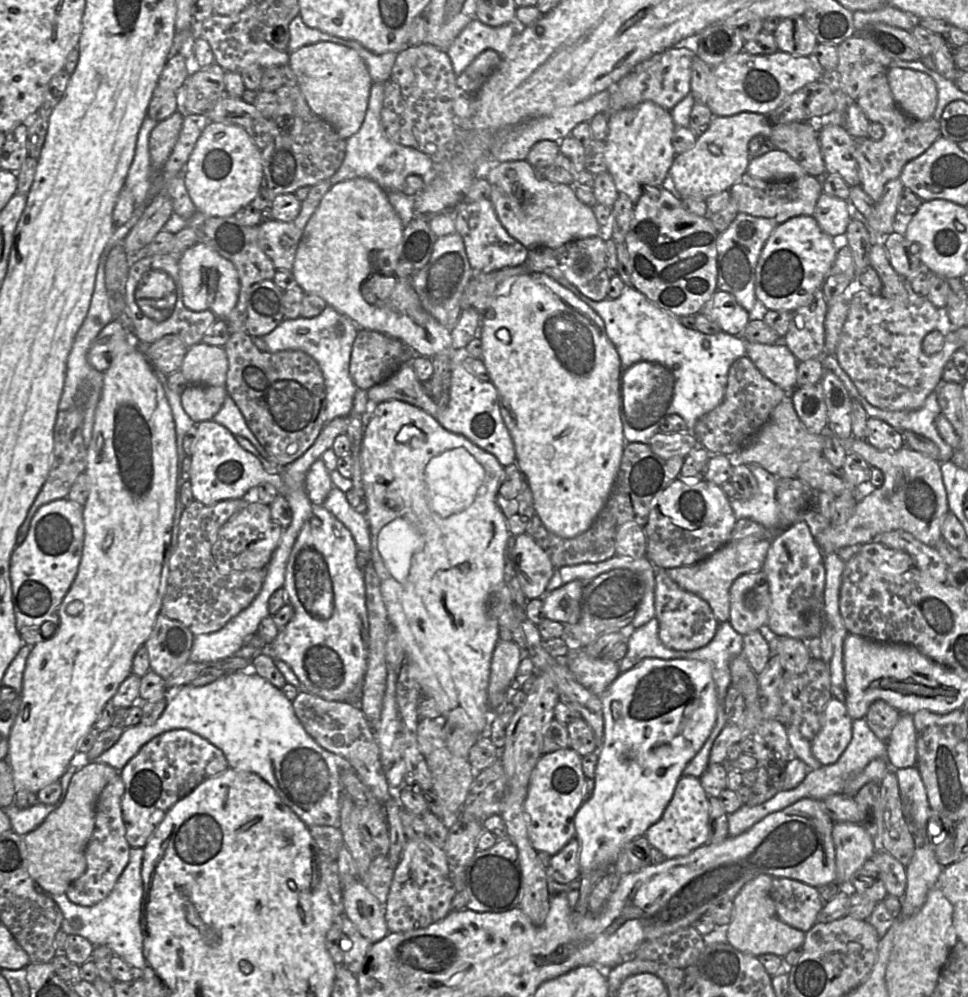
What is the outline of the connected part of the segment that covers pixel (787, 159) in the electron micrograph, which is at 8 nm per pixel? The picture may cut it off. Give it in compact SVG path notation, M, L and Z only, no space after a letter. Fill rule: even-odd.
M779 149L752 158L746 172L765 181L791 180L807 174L794 159Z

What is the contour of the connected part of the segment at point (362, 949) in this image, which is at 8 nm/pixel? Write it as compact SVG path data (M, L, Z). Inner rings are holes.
M338 914L335 922L340 923L343 934L342 965L352 974L357 975L364 965L366 954L372 943L359 932L356 925L345 914Z

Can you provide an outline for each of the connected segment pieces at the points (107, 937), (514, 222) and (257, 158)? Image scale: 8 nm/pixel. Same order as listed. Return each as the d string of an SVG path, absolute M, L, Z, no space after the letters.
M130 848L127 866L116 881L112 891L102 901L93 906L81 906L69 900L67 894L49 894L63 913L60 929L66 934L81 935L94 946L106 945L130 966L143 970L148 964L143 954L143 935L141 931L141 903L143 881L141 876L144 848Z
M526 160L494 163L486 169L486 179L491 186L490 200L498 219L509 235L527 249L537 247L557 248L573 240L601 235L602 229L596 220L592 207L577 199L574 186L555 184L547 179L538 180L535 177L533 166Z
M209 123L186 164L185 185L198 211L213 217L229 217L252 203L263 175L261 151L243 127Z

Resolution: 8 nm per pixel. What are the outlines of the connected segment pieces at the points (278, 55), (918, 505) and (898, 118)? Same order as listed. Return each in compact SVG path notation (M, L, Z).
M254 2L235 15L220 16L213 14L208 19L196 24L196 34L205 39L211 47L215 63L226 72L241 74L248 66L258 65L261 68L288 65L290 54L273 48L267 42L255 42L250 37L251 29L259 21L259 9Z
M855 437L840 442L847 454L858 454L871 467L880 469L884 482L856 503L854 512L846 523L838 526L829 524L817 533L814 540L822 553L827 555L846 546L868 543L878 534L892 530L906 531L923 544L934 548L942 538L941 526L949 512L940 463L907 446L897 451L880 451L867 440Z
M886 73L876 76L856 100L856 103L870 122L880 123L884 128L884 136L878 141L872 140L869 137L854 138L854 156L859 167L860 186L877 203L882 197L885 184L890 180L899 178L904 166L925 152L941 136L940 124L933 117L926 121L920 121L905 114L893 98Z

